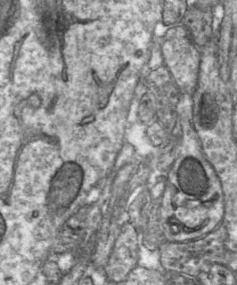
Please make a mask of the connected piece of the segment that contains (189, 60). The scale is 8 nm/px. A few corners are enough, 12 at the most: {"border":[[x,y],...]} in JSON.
{"border":[[182,24],[167,26],[164,65],[180,93],[198,82],[200,48]]}

